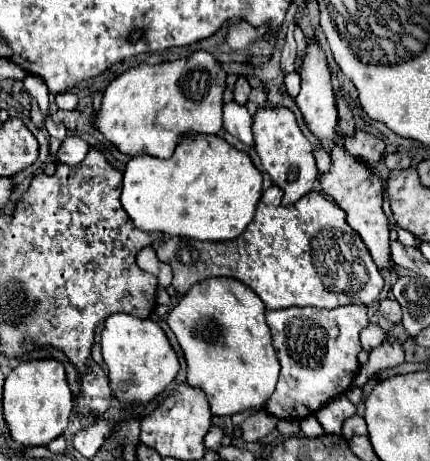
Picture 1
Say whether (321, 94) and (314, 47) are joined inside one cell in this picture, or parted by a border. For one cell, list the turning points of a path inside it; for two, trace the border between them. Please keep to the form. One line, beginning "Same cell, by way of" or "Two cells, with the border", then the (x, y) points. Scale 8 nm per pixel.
Same cell, by way of (313, 71)

